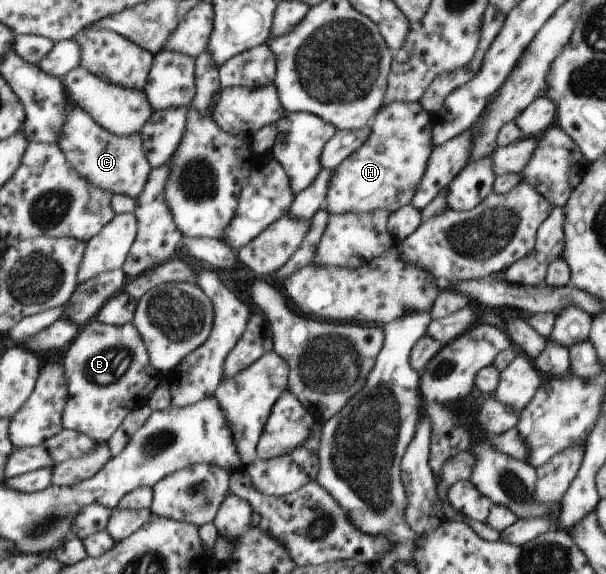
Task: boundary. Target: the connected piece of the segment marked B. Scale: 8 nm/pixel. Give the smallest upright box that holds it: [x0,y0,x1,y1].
[61,318,165,443]

